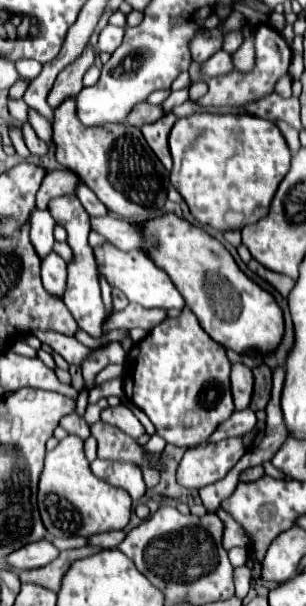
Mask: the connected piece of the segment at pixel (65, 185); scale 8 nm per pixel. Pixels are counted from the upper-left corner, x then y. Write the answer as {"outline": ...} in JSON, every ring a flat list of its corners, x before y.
{"outline":[[68,169,48,171,46,177,42,179,42,185,40,185,38,195,36,195,36,207,38,207,38,209,40,209,40,207,48,209,48,203,50,203,52,199,74,193,76,181,78,181,78,177,76,177,72,171,68,171]]}

